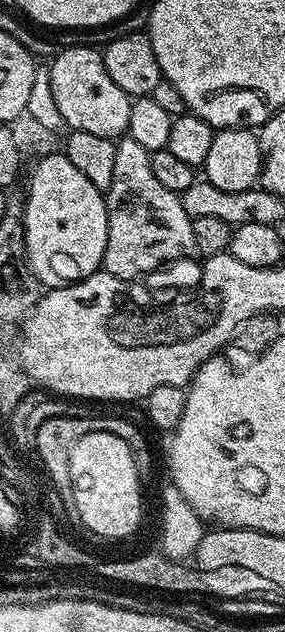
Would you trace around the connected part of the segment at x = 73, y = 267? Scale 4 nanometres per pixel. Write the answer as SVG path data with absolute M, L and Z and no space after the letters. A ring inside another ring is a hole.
M64 153L40 156L29 179L25 197L26 257L41 285L52 289L78 283L102 270L107 249L106 196Z

